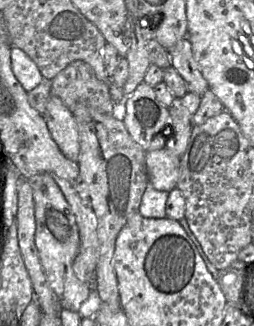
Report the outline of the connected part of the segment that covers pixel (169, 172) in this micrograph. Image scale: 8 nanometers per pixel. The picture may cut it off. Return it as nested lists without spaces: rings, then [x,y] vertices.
[[[167,148],[145,154],[148,182],[158,191],[170,192],[177,187],[180,158]]]

